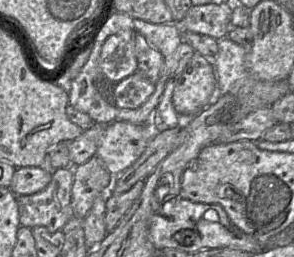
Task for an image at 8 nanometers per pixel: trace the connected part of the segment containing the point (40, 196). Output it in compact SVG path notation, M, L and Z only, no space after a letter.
M66 167L52 170L51 180L43 190L17 196L20 226L66 230L72 224L72 169Z

